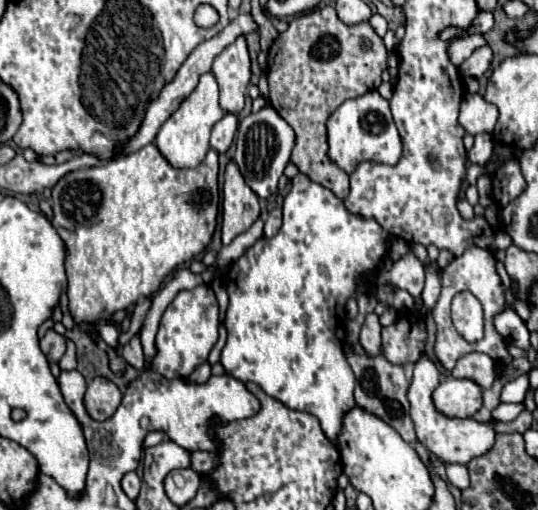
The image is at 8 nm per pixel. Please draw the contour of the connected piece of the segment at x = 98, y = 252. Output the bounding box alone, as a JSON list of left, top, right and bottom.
[52,145,220,323]

